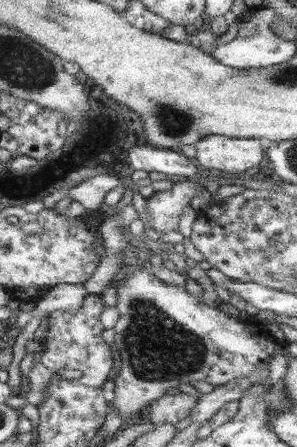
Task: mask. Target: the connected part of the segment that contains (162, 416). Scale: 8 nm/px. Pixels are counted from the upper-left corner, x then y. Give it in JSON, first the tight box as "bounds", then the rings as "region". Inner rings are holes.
{"bounds":[149,392,200,424],"region":[[[179,392],[176,395],[166,395],[149,405],[149,419],[156,424],[178,424],[199,403],[200,397],[192,397]]]}

